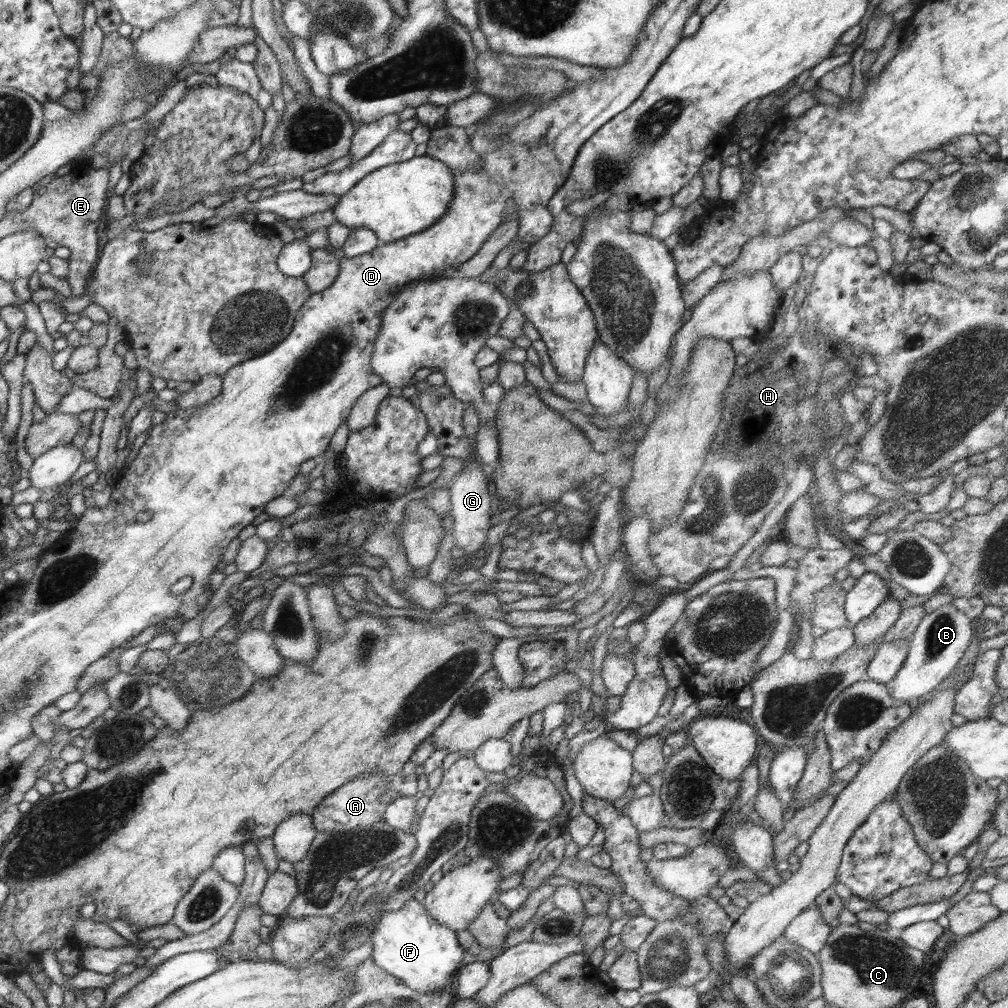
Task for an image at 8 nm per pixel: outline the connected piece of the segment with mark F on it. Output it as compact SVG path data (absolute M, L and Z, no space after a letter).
M415 898L408 901L402 909L382 911L378 923L372 927L368 942L371 942L373 946L371 957L374 962L382 970L401 980L402 985L420 994L428 995L444 991L450 985L450 982L453 982L453 980L455 982L457 972L463 967L465 950L460 946L456 932L440 925L436 919L432 919L430 913L426 913L424 902L417 902Z

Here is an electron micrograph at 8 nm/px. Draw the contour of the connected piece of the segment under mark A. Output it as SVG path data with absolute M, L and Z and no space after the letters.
M367 772L362 774L357 779L351 780L344 787L338 788L332 795L328 795L322 802L321 806L311 815L313 819L314 828L317 832L346 832L354 830L358 827L371 827L377 822L383 820L386 803L381 801L381 796L389 790L395 790L401 796L414 796L418 792L416 787L418 784L418 777L414 773L403 777L402 774L393 774L392 776L384 776L381 772Z

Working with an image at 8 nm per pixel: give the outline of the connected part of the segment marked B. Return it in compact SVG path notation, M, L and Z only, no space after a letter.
M952 603L925 614L909 640L908 652L900 672L887 684L891 697L909 705L912 699L933 692L942 680L954 675L973 634L971 618Z

